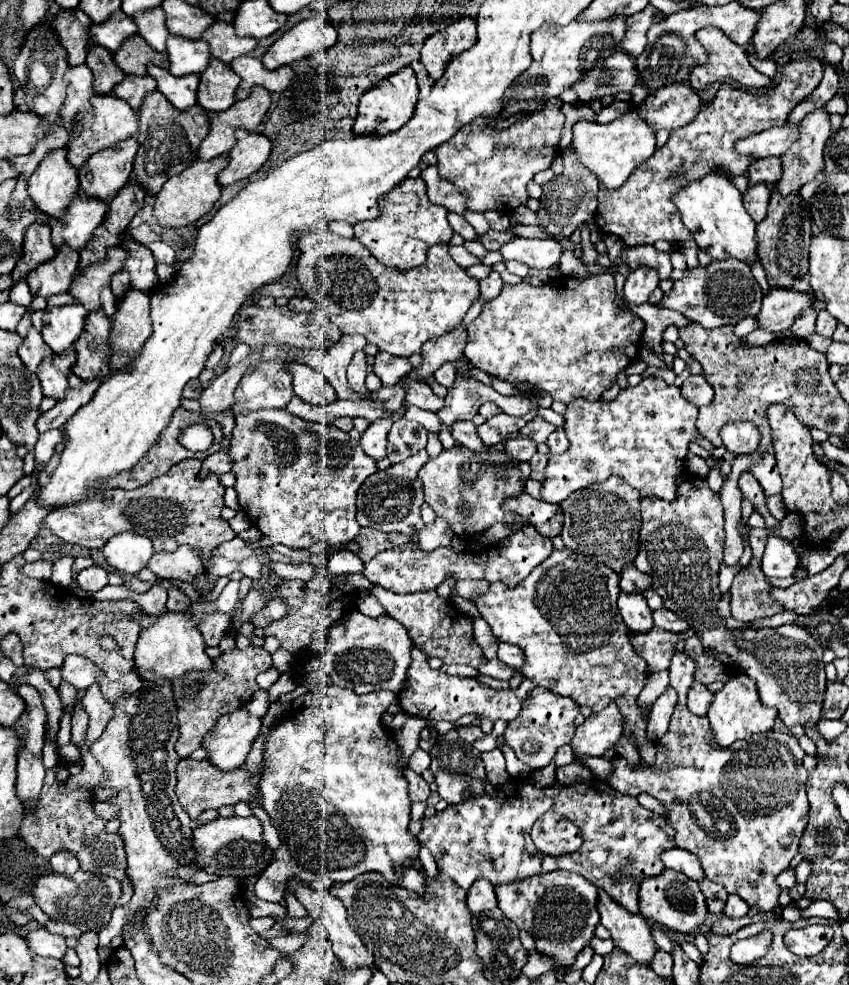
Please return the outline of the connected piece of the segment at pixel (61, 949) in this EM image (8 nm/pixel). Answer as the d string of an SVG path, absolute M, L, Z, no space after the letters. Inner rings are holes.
M40 927L36 931L30 931L28 937L26 937L30 949L36 953L36 955L42 955L42 957L54 957L54 959L62 959L66 955L66 939L60 937L60 935L52 935L48 933L46 927Z

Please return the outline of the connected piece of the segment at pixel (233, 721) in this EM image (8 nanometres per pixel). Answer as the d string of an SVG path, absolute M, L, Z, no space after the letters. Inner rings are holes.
M246 707L220 717L216 729L204 739L208 759L220 769L240 767L260 733L260 725L260 717L250 715Z

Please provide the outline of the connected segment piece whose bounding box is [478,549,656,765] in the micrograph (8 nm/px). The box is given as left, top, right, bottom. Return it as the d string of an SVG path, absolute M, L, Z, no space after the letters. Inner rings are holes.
M554 549L514 589L508 589L506 585L492 585L488 593L478 597L478 611L500 641L522 647L526 655L522 673L524 677L532 679L536 685L546 687L562 697L570 697L578 705L590 707L592 713L606 709L614 701L624 717L624 735L630 741L634 741L642 761L646 765L654 765L656 745L646 735L648 715L638 705L638 695L644 689L650 673L648 673L648 663L640 655L636 655L630 643L630 631L618 613L616 607L616 601L620 597L618 585L620 585L618 573L608 569L604 563L598 563L570 549L562 549L562 551Z

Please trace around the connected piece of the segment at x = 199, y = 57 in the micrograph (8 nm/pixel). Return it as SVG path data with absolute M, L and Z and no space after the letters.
M170 37L166 51L170 57L170 73L176 77L184 77L192 73L200 75L212 59L210 47L202 39L180 41L180 37Z

